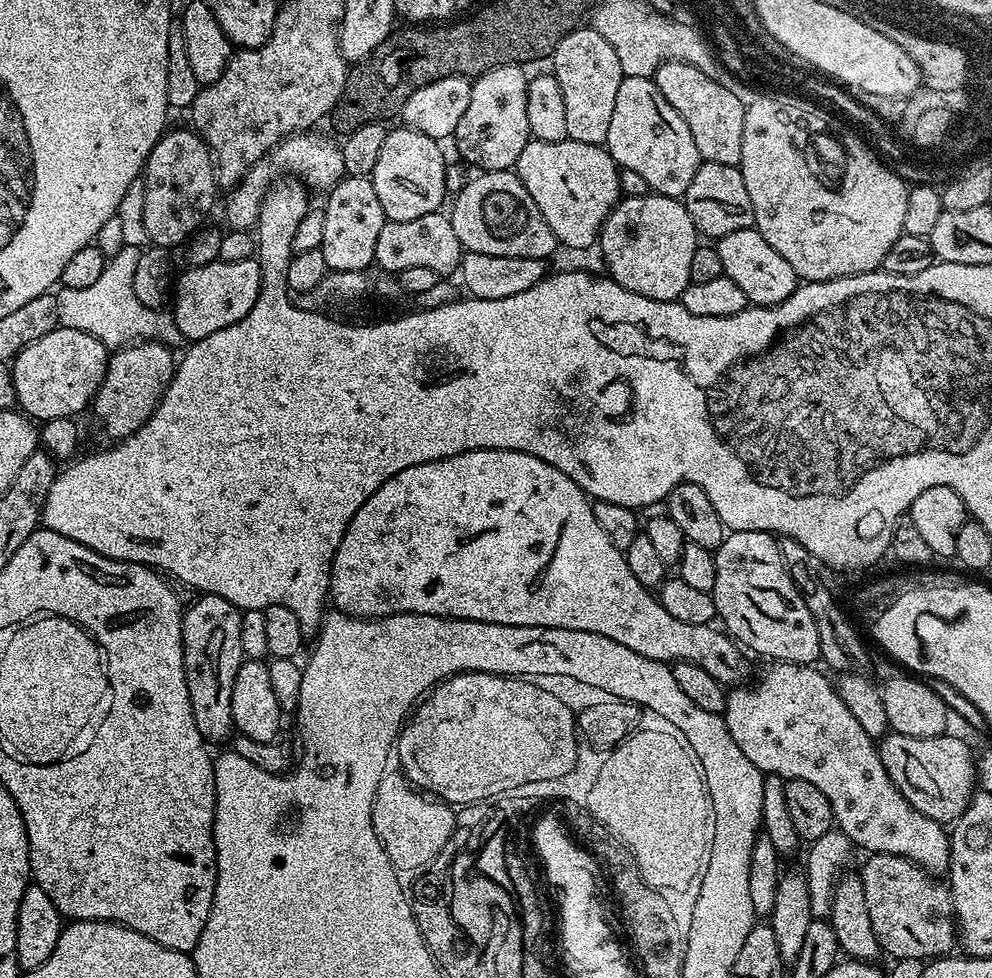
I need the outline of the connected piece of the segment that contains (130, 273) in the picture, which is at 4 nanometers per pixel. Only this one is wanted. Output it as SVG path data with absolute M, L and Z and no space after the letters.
M125 246L120 253L105 263L101 276L90 286L82 286L79 290L61 287L55 293L58 302L59 327L82 330L82 334L90 334L90 338L98 338L98 342L102 342L109 350L127 348L129 344L145 340L159 340L161 344L169 346L183 345L185 343L184 335L178 330L176 321L172 319L171 315L158 308L142 306L142 302L138 302L138 294L134 294L134 269L138 266L140 254L141 249Z

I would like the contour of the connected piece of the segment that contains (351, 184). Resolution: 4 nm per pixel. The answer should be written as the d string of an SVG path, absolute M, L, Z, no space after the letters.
M345 175L327 193L328 201L322 204L326 227L322 234L322 254L331 271L358 271L371 269L374 264L374 245L382 231L385 214L378 194L374 194L371 179L366 176Z

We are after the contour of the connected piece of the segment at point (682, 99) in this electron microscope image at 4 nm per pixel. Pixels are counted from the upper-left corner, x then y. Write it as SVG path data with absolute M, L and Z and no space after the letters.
M667 61L658 66L654 79L662 98L682 114L682 122L698 146L701 161L718 162L722 166L737 166L742 158L742 122L746 104L737 95L726 90L720 80L704 74L702 70L684 61Z

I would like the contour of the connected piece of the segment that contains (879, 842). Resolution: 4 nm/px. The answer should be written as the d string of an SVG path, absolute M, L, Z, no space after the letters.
M772 662L767 667L757 684L736 686L728 692L722 715L725 726L730 730L730 738L738 742L738 750L742 750L742 754L746 754L760 772L780 776L786 782L801 780L818 786L830 802L835 827L857 849L865 848L868 854L885 852L901 856L919 864L930 874L947 873L952 862L952 846L945 825L914 810L898 786L894 786L890 774L886 774L886 766L882 766L879 747L873 737L858 726L854 714L846 710L846 702L842 702L837 685L833 681L831 684L816 666Z

